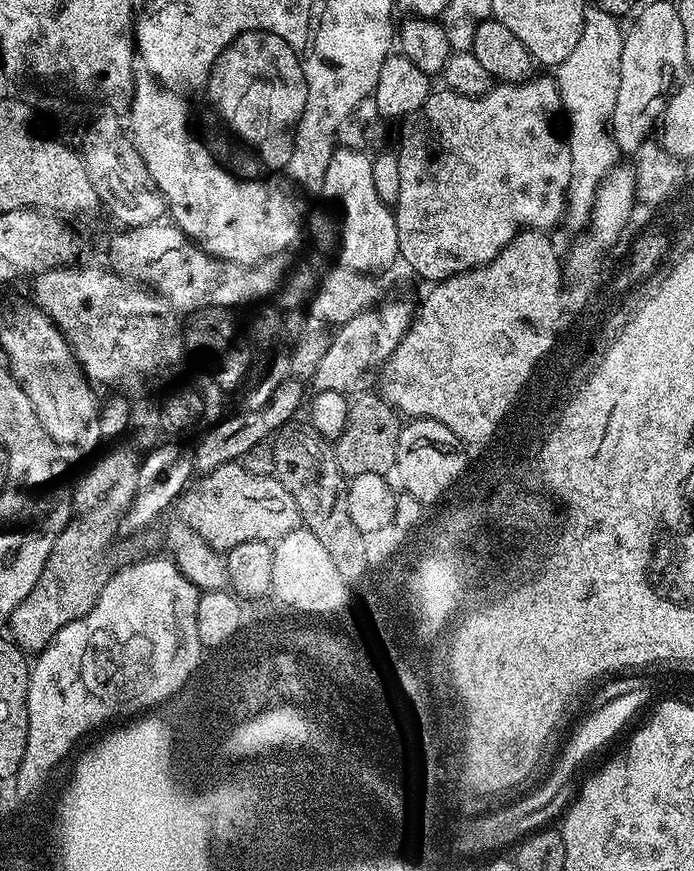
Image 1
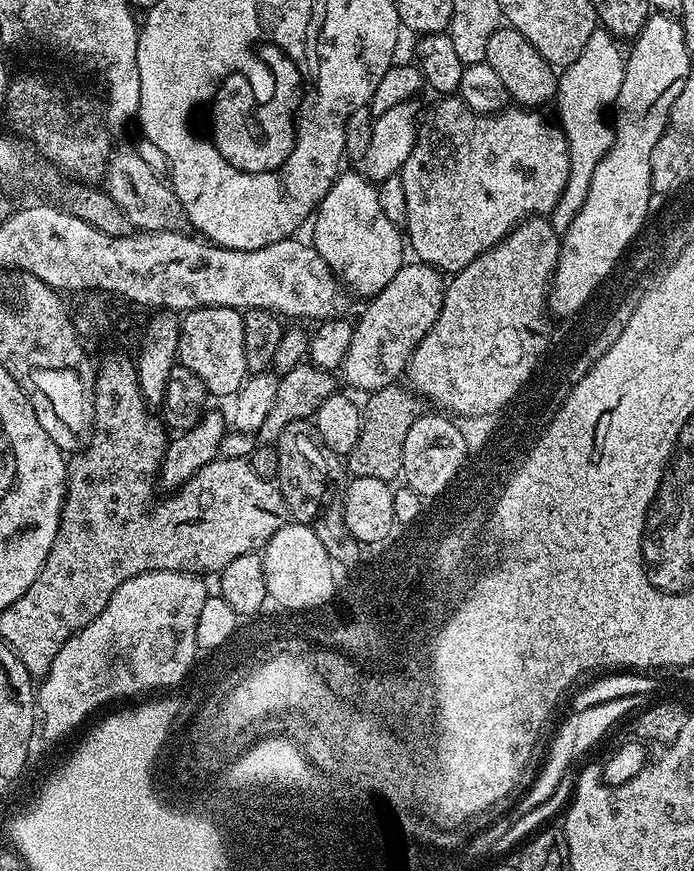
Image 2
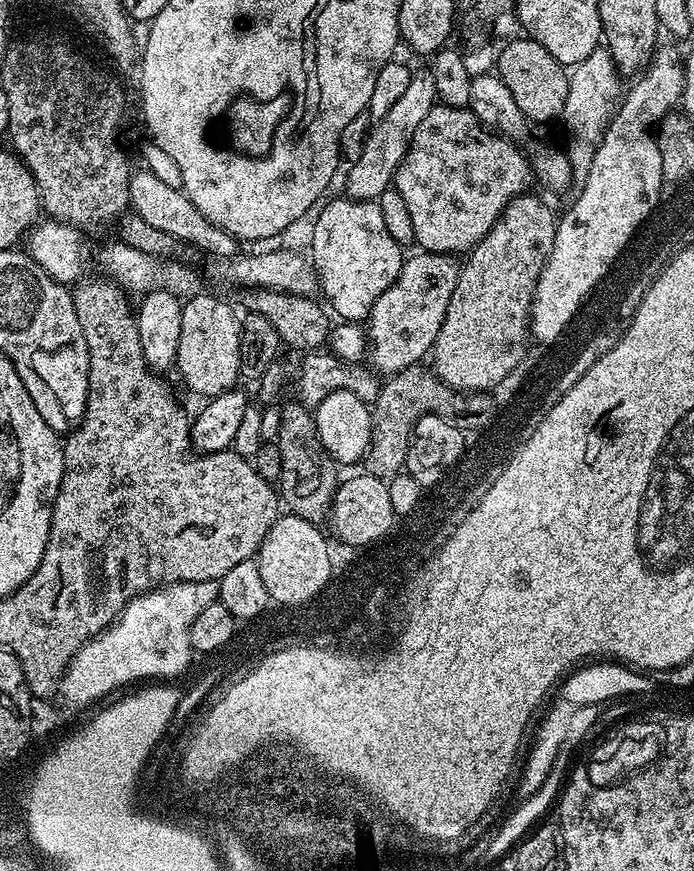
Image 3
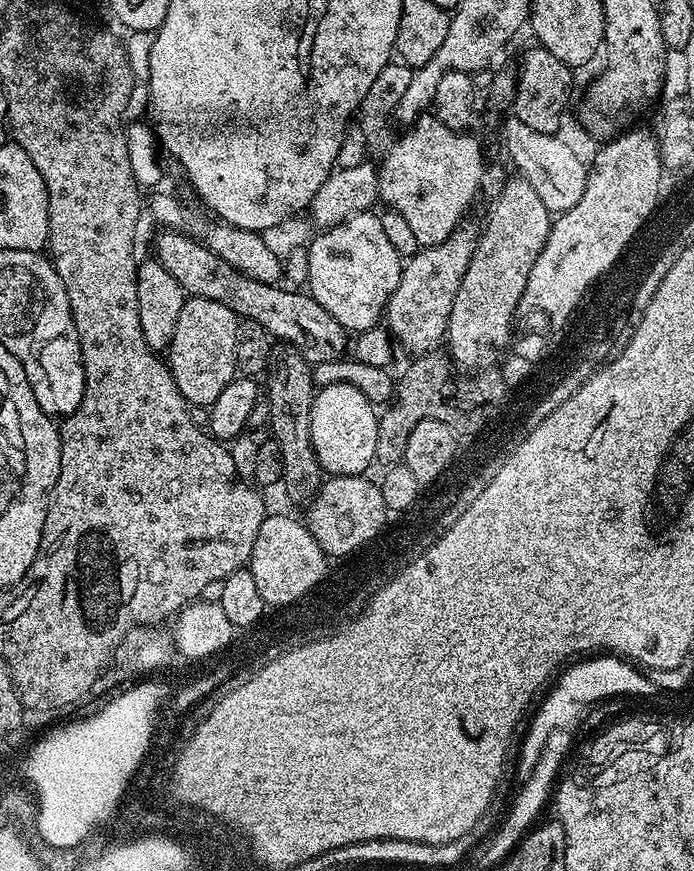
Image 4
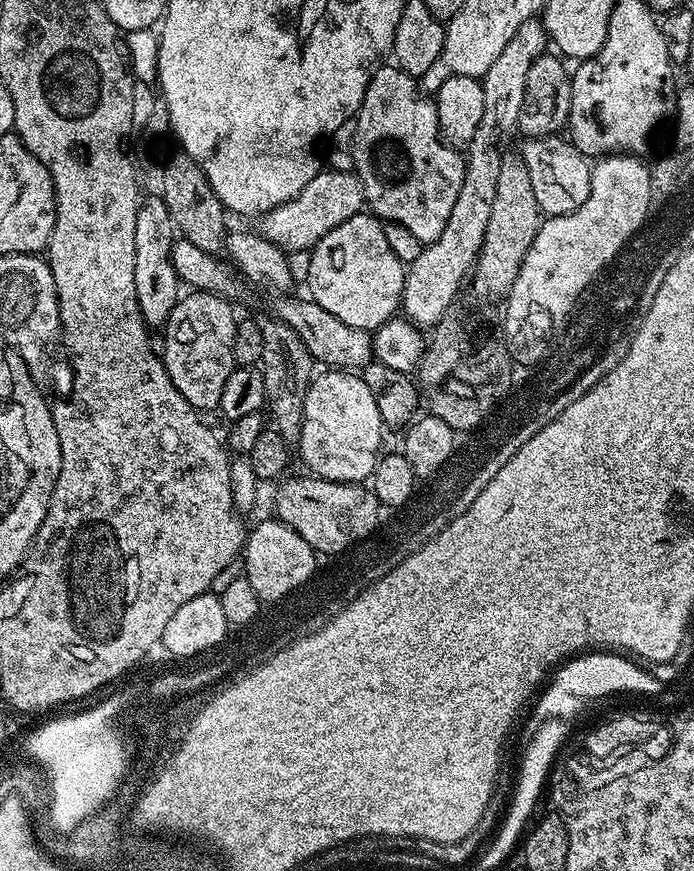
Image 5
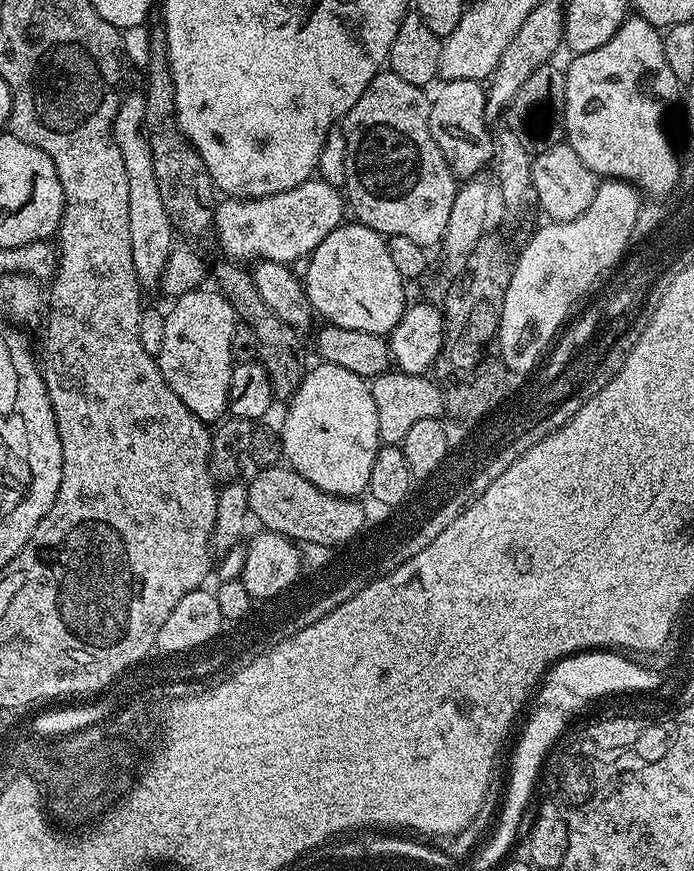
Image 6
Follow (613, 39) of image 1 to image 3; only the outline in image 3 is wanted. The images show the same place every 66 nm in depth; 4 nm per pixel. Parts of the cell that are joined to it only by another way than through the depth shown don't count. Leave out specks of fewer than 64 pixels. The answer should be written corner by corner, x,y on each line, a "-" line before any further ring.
607,47
596,48
590,58
571,69
568,78
568,93
562,123
566,131
572,135
572,141
566,146
569,164
572,167
573,181
583,182
590,170
590,162
594,162
596,148
608,129
608,122
612,119
614,105
622,92
622,77
616,71
616,64

